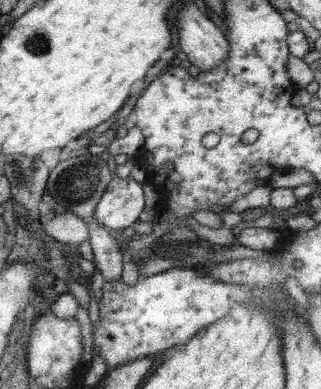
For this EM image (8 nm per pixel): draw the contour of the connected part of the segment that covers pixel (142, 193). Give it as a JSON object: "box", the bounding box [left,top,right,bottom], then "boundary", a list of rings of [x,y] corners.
{"box":[93,176,146,231],"boundary":[[[131,176],[114,177],[93,214],[107,231],[131,228],[135,222],[142,222],[142,214],[146,214],[146,186]]]}

